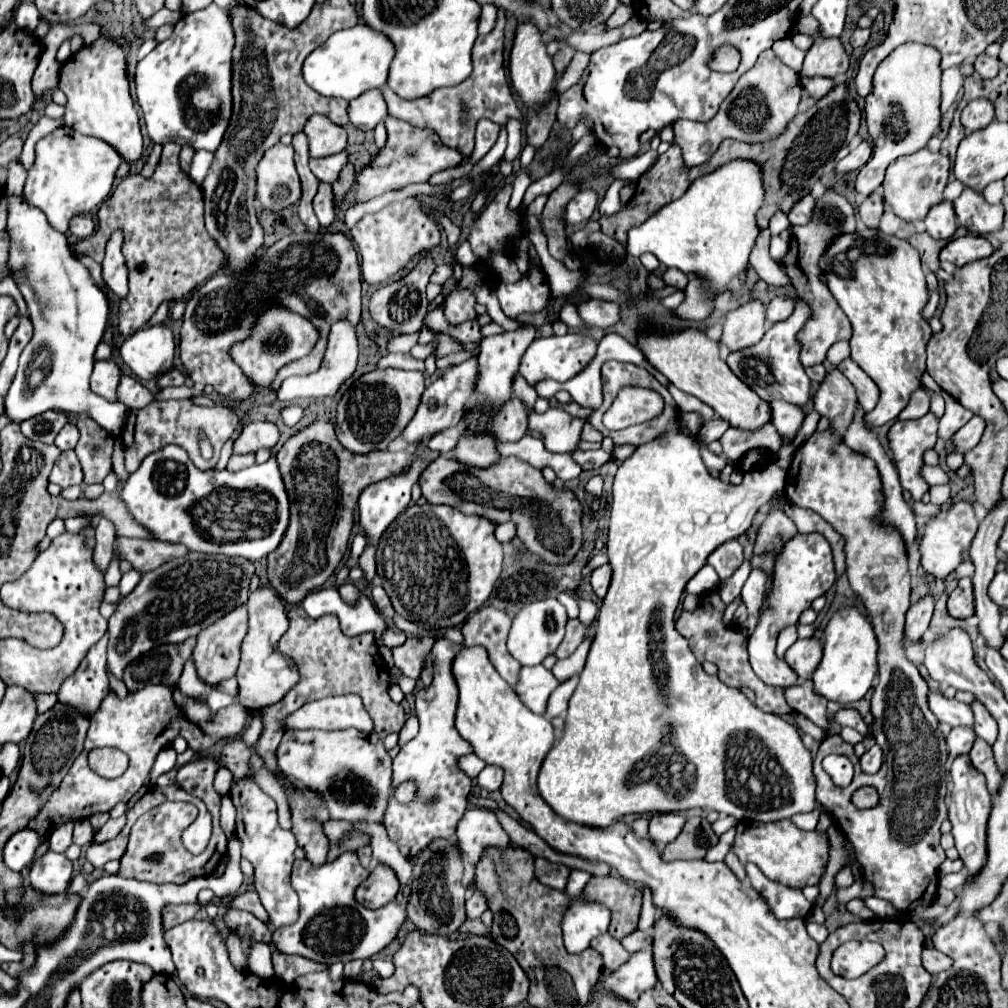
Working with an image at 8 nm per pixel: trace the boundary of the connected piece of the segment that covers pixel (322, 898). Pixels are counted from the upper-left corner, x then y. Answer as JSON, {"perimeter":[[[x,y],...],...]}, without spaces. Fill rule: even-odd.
{"perimeter":[[[352,850],[342,852],[334,862],[322,864],[322,866],[314,866],[308,860],[296,860],[294,868],[292,868],[292,888],[296,890],[296,894],[300,898],[300,916],[294,924],[280,926],[274,930],[274,934],[272,934],[274,948],[278,948],[284,954],[304,956],[304,958],[314,960],[324,966],[330,966],[336,962],[350,962],[356,958],[364,960],[368,956],[378,954],[382,948],[386,948],[394,940],[396,932],[400,930],[400,926],[404,922],[404,906],[390,902],[390,906],[386,906],[382,910],[364,908],[360,902],[356,902],[354,892],[366,878],[368,878],[368,870],[362,868],[358,854]]]}

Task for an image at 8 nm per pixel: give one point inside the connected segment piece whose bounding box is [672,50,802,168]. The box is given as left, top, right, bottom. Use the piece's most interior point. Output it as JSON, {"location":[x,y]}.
{"location":[759,109]}

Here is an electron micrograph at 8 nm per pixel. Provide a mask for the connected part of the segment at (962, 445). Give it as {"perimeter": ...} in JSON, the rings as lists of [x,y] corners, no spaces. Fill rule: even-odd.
{"perimeter":[[[974,416],[956,436],[954,436],[954,447],[957,453],[965,454],[974,448],[984,432],[984,420],[980,416]]]}

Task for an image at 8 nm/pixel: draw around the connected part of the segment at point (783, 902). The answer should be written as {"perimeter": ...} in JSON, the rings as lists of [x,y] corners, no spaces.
{"perimeter":[[[746,864],[746,872],[752,886],[768,900],[776,918],[806,918],[810,914],[810,902],[804,898],[802,890],[772,882],[754,864]]]}

